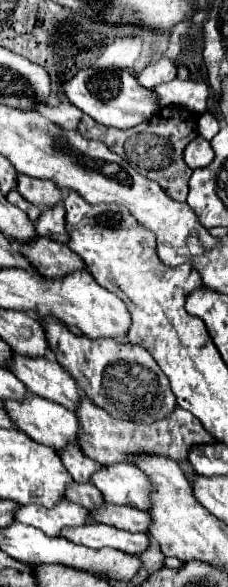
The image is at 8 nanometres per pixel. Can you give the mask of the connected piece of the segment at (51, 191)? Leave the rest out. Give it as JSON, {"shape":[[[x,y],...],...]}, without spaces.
{"shape":[[[23,174],[19,176],[17,192],[27,202],[31,202],[39,208],[53,208],[63,200],[63,192],[55,182],[41,182],[35,178],[25,178]]]}

